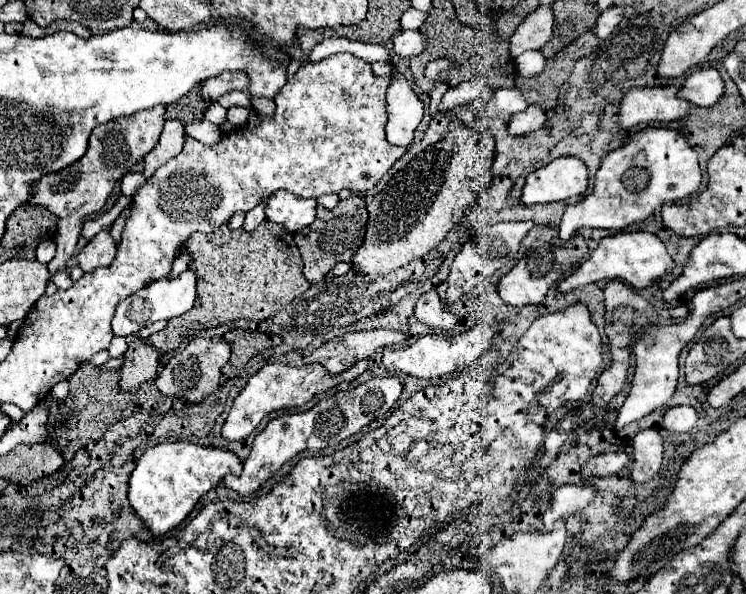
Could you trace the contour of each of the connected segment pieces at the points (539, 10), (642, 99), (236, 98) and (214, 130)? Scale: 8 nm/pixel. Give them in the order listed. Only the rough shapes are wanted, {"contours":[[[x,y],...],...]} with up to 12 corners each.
{"contours":[[[540,5],[510,37],[510,56],[552,39],[552,7]],[[678,85],[632,87],[620,103],[622,129],[678,121],[690,103]],[[228,91],[218,103],[228,109],[234,105],[248,107],[250,99],[244,91]],[[204,121],[186,125],[186,135],[206,145],[222,139],[214,123]]]}

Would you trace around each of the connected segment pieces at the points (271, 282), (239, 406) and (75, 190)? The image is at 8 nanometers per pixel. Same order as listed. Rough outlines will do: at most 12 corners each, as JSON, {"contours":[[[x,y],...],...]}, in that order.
{"contours":[[[264,221],[194,233],[196,305],[148,337],[268,319],[310,287],[294,235]],[[322,363],[266,365],[224,421],[228,441],[246,439],[266,413],[300,407],[366,371],[330,375]],[[166,107],[96,125],[74,165],[38,181],[30,205],[58,217],[50,275],[82,219],[158,145]]]}

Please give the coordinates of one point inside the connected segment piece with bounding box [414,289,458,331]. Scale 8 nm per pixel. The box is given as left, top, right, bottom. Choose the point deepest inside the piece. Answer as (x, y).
(429, 310)

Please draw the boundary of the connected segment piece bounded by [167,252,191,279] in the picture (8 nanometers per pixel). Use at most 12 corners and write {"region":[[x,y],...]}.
{"region":[[189,252],[176,257],[167,278],[172,279],[186,270],[191,259]]}

